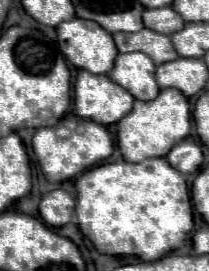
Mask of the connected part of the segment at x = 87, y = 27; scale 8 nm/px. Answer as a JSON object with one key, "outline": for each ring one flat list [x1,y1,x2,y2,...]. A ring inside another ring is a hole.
{"outline":[[74,18,58,24,58,48,80,70,108,74,118,56,114,38,92,20]]}

